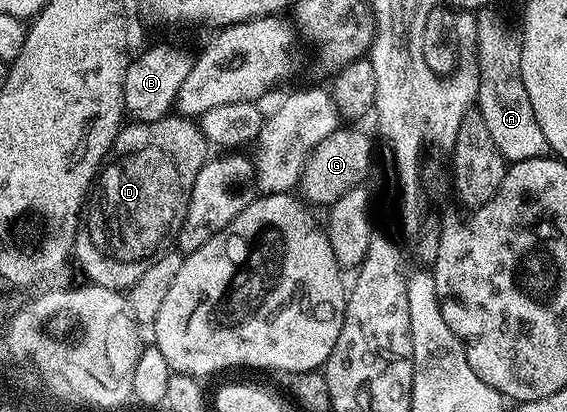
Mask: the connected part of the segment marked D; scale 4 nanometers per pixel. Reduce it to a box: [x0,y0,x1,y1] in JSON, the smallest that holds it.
[74,116,210,291]

